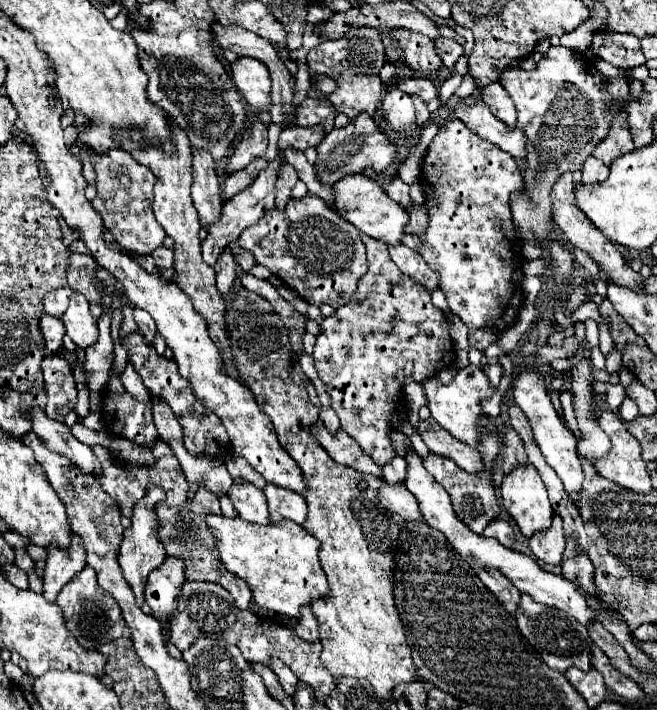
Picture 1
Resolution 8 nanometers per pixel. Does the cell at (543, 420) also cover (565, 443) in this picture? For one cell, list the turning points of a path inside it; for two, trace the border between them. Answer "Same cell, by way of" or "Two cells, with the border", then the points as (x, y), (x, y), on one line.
Same cell, by way of (556, 430)

